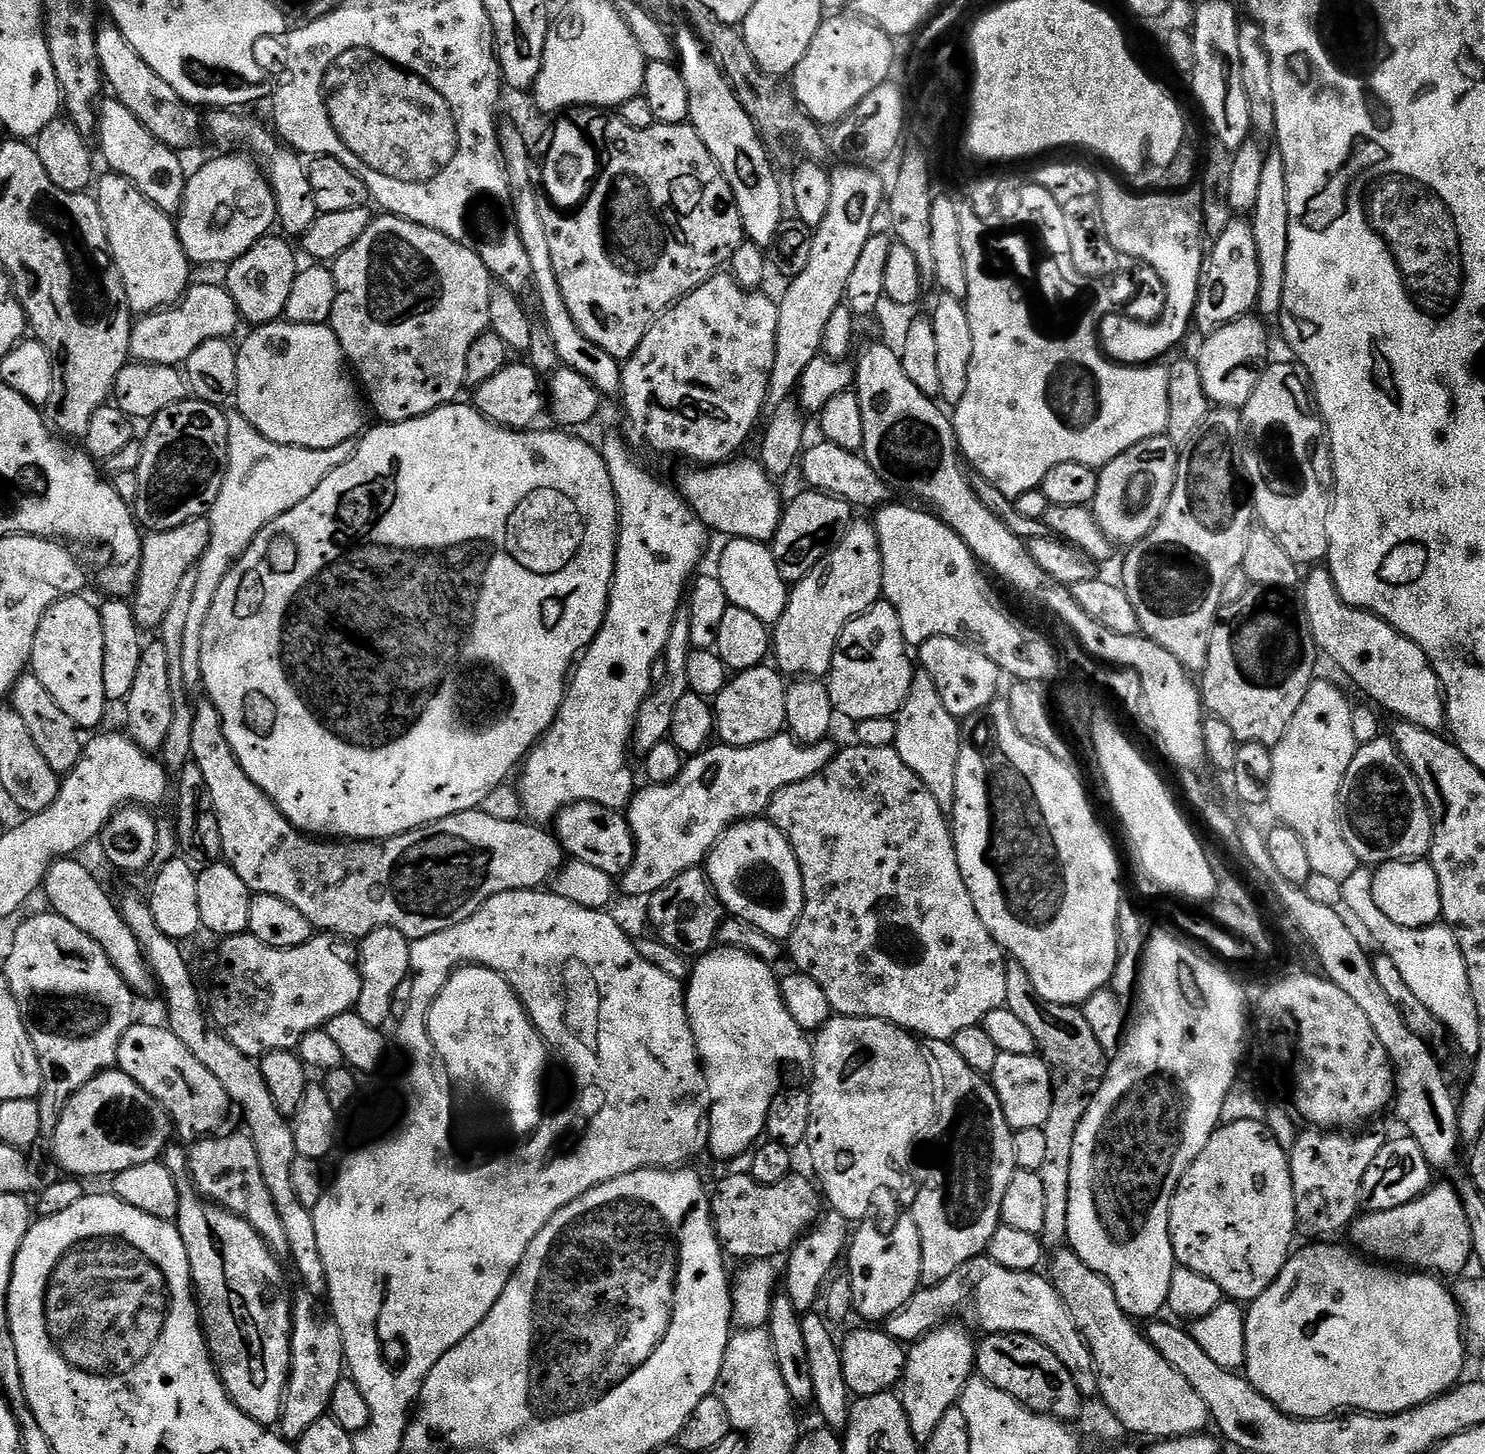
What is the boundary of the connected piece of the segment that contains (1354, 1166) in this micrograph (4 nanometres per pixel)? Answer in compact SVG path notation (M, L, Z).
M1308 1130L1312 1132L1301 1131L1297 1140L1294 1142L1294 1148L1288 1153L1288 1165L1290 1166L1290 1174L1292 1175L1292 1185L1294 1186L1294 1202L1296 1203L1296 1231L1304 1238L1332 1238L1335 1232L1340 1232L1349 1227L1352 1221L1356 1219L1361 1211L1360 1191L1362 1190L1362 1178L1366 1178L1366 1170L1370 1170L1370 1166L1374 1162L1374 1158L1378 1158L1378 1150L1380 1149L1382 1140L1376 1136L1356 1136L1360 1134L1345 1134L1340 1130Z

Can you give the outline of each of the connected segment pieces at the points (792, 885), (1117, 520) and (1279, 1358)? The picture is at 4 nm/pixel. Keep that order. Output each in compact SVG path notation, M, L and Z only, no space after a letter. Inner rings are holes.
M767 818L742 820L727 828L720 835L720 840L708 853L706 861L708 881L712 884L716 896L728 916L737 916L740 920L750 922L750 926L758 926L770 934L770 938L784 942L791 936L796 919L802 914L804 905L804 887L802 874L798 866L798 858L790 846L790 842L772 825Z
M1165 434L1138 442L1138 446L1118 454L1118 458L1099 469L1098 494L1090 507L1113 545L1131 546L1154 530L1162 510L1166 510L1166 502L1170 502L1179 461L1178 445Z
M1308 1242L1301 1252L1300 1249L1293 1251L1275 1282L1258 1299L1247 1305L1246 1358L1243 1371L1249 1382L1262 1395L1270 1398L1270 1402L1274 1402L1278 1410L1282 1410L1288 1416L1297 1416L1299 1420L1320 1420L1324 1416L1335 1416L1345 1410L1355 1410L1357 1413L1373 1416L1393 1416L1422 1406L1461 1383L1463 1376L1460 1375L1464 1372L1464 1360L1466 1361L1466 1329L1464 1318L1460 1315L1460 1303L1457 1302L1453 1289L1447 1288L1444 1285L1447 1283L1435 1275L1405 1274L1392 1266L1369 1262L1351 1247L1343 1248L1340 1244L1332 1243L1336 1242Z

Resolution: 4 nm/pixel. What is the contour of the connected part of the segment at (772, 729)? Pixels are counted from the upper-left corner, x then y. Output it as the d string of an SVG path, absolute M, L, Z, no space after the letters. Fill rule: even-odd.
M761 666L735 673L729 679L728 685L714 698L715 735L719 743L729 748L745 748L758 746L758 742L766 742L781 735L788 723L787 693L785 677L775 667Z

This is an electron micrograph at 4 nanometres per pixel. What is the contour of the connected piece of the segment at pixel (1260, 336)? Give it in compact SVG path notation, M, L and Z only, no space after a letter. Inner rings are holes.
M1252 314L1239 316L1234 322L1224 324L1203 337L1204 345L1200 348L1200 356L1195 357L1195 362L1202 374L1202 386L1206 390L1209 405L1240 410L1250 394L1254 394L1254 386L1269 359L1268 332L1263 323L1263 319Z

